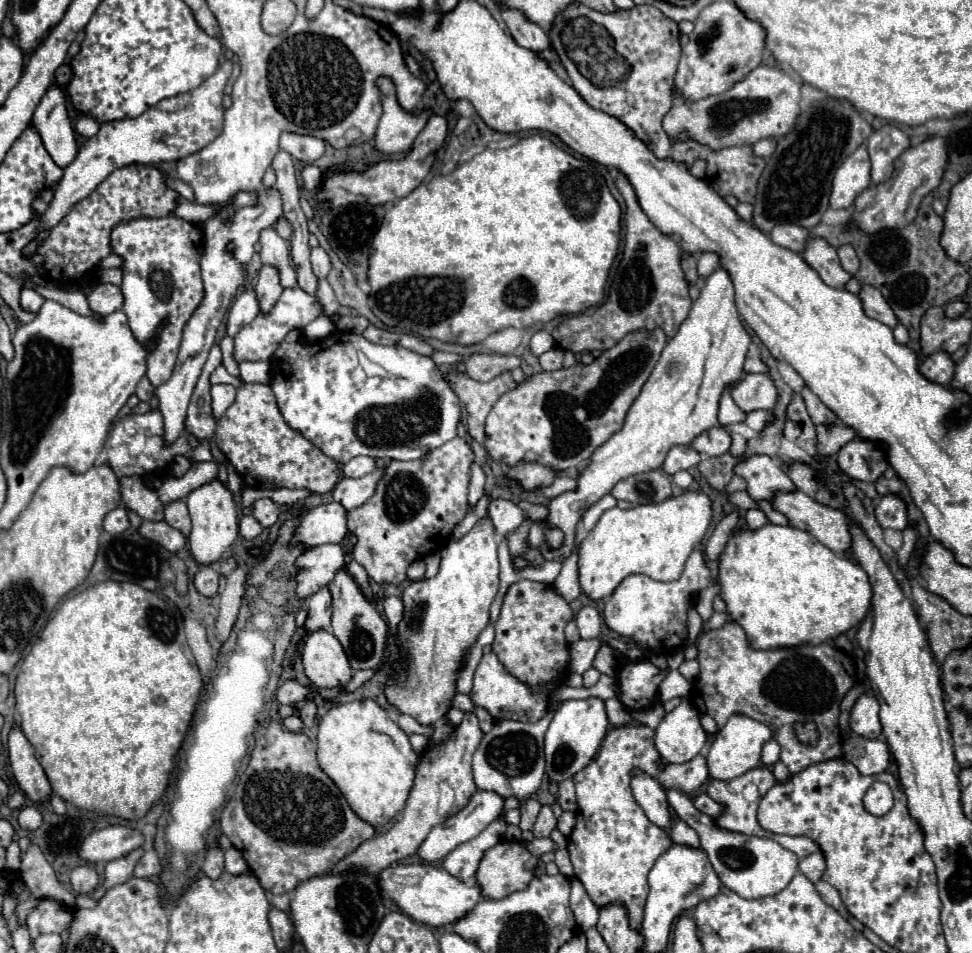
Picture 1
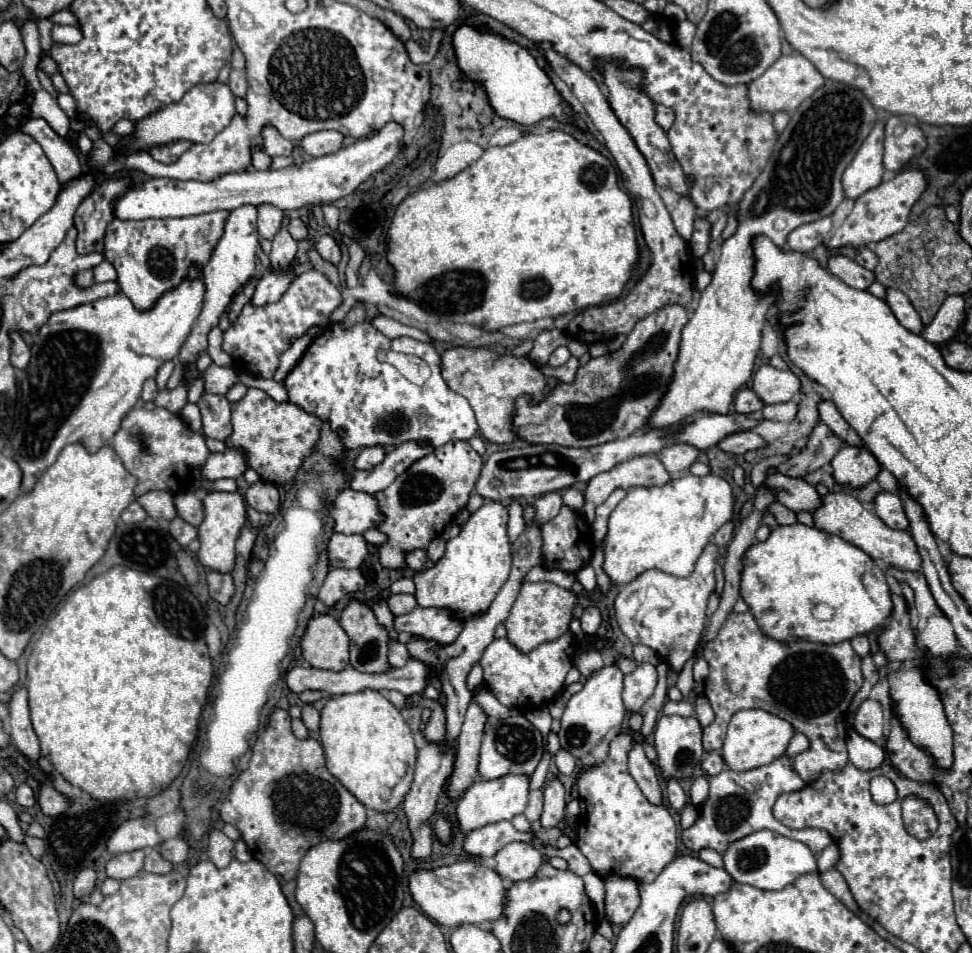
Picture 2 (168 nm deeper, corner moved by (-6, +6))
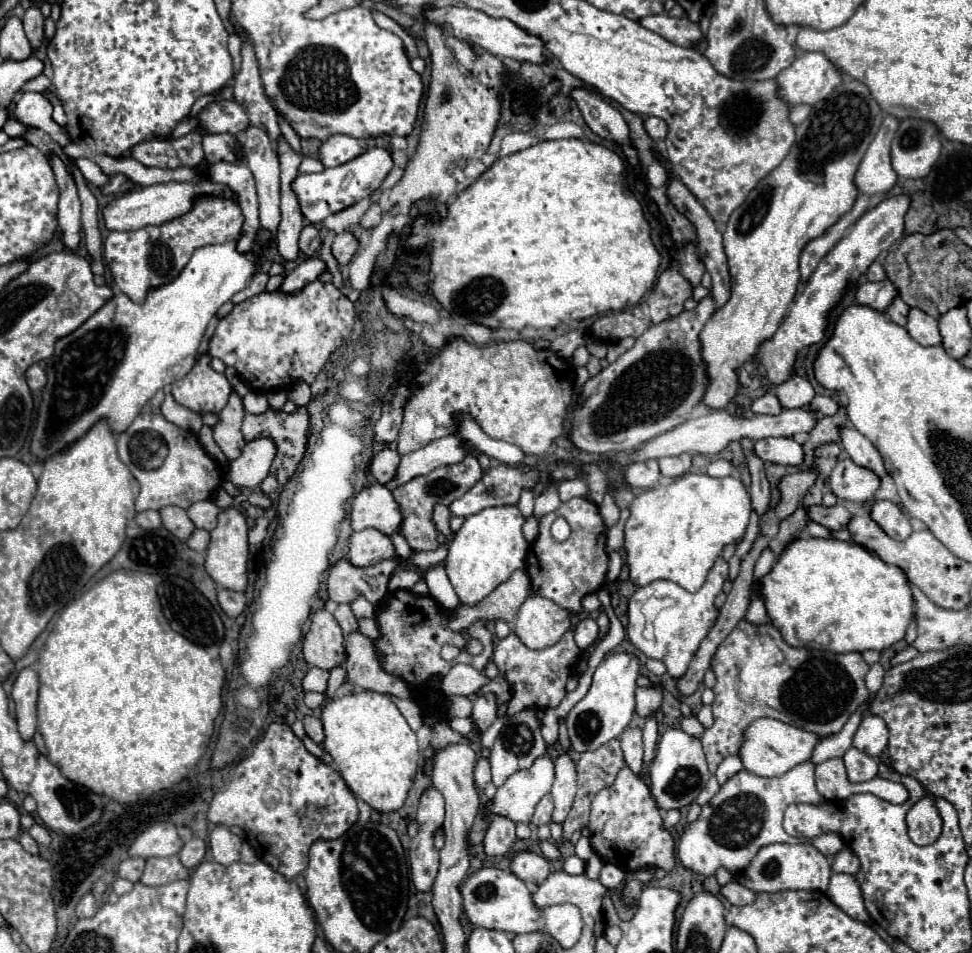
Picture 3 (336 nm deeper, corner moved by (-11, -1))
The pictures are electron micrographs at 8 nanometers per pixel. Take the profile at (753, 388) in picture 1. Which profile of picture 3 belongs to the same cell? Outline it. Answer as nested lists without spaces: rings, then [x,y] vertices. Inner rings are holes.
[[[793,375],[791,379],[775,387],[775,395],[783,409],[795,409],[795,407],[807,407],[815,397],[815,391],[807,379]]]

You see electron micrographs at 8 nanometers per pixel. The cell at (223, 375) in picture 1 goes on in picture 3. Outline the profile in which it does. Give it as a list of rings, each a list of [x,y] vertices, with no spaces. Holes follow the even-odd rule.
[[[203,355],[183,379],[173,383],[171,393],[181,407],[195,413],[219,413],[227,405],[233,387],[223,373],[211,369],[209,361],[211,357]]]

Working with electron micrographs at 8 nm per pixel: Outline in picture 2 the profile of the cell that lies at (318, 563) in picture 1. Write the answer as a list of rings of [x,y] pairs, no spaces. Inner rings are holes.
[[[332,534],[328,542],[330,566],[334,568],[360,568],[368,556],[368,542],[362,534]]]

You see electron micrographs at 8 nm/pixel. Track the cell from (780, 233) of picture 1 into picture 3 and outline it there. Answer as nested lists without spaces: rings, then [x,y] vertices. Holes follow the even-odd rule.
[[[859,195],[853,209],[849,213],[845,213],[835,225],[831,225],[821,237],[809,241],[803,251],[801,251],[801,257],[799,257],[799,269],[801,269],[801,279],[809,279],[811,273],[815,271],[817,263],[827,255],[829,249],[835,247],[835,243],[847,233],[847,229],[867,211],[869,207],[869,197],[867,195]]]

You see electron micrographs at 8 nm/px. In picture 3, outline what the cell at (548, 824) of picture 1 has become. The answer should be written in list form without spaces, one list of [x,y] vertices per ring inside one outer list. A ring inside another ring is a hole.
[[[567,753],[561,755],[555,761],[555,783],[551,789],[553,803],[555,803],[553,823],[563,823],[573,805],[573,799],[577,793],[575,775],[577,775],[577,771],[575,771],[575,763],[571,761],[571,757]]]

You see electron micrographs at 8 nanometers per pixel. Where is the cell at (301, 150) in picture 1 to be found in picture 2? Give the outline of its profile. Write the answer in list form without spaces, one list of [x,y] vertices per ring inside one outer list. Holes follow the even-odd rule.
[[[322,130],[308,134],[306,138],[300,140],[300,146],[304,148],[306,154],[310,156],[326,156],[336,150],[340,150],[344,144],[344,136],[336,130]]]

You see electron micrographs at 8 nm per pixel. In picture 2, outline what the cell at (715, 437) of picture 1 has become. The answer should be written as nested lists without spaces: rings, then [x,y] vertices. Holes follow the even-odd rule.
[[[742,430],[742,432],[736,432],[736,434],[726,436],[718,446],[720,446],[724,452],[744,456],[744,454],[750,452],[750,450],[764,448],[764,446],[766,446],[766,440],[764,440],[760,434],[752,432],[752,430]]]

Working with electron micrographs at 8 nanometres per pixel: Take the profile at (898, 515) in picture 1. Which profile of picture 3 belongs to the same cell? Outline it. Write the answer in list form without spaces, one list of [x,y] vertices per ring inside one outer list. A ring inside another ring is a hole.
[[[877,501],[871,509],[871,519],[893,539],[905,541],[911,535],[911,525],[903,509],[893,501]]]

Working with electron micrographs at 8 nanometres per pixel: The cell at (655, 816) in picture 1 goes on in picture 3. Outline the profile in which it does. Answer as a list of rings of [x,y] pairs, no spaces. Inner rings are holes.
[[[627,727],[621,735],[621,749],[625,753],[625,761],[631,767],[631,771],[641,777],[643,767],[643,741],[641,741],[641,729],[639,727]]]

